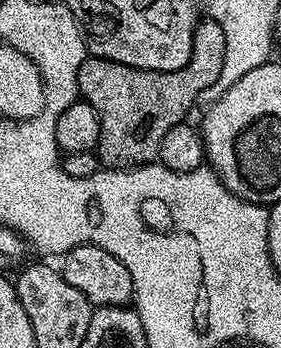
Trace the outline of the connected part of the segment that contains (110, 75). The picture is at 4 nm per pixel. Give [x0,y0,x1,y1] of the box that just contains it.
[78,19,226,169]

